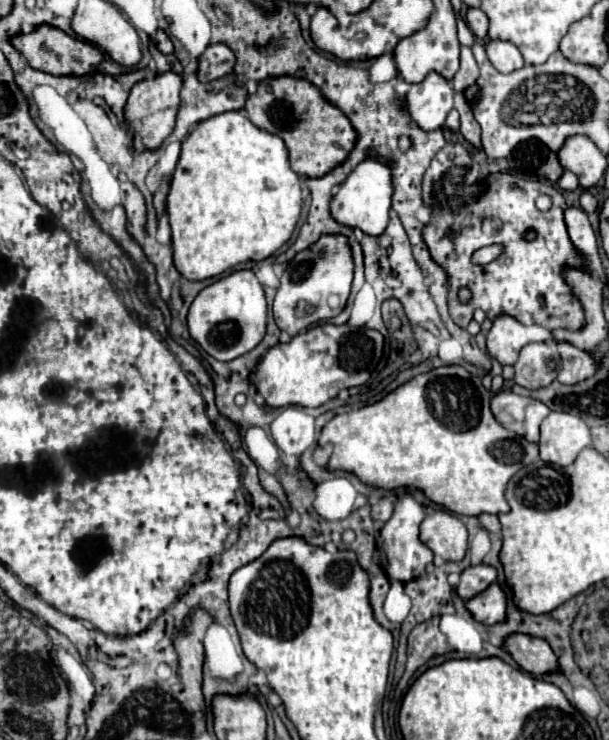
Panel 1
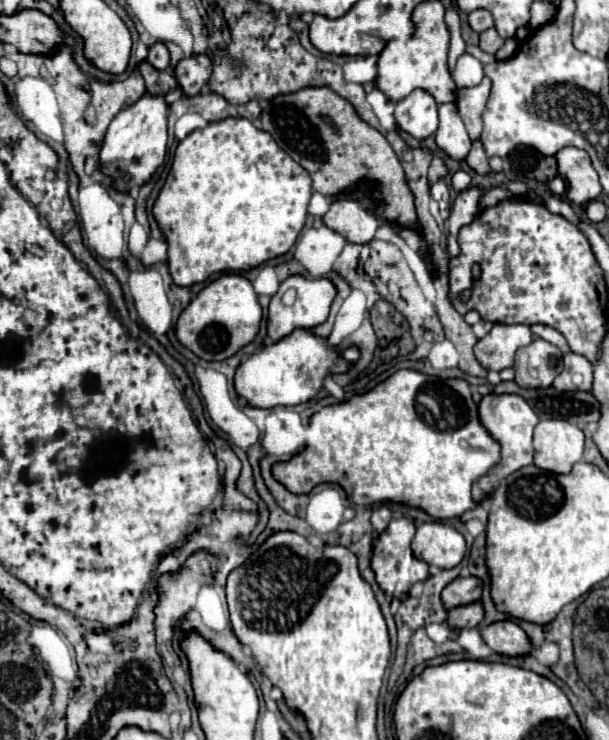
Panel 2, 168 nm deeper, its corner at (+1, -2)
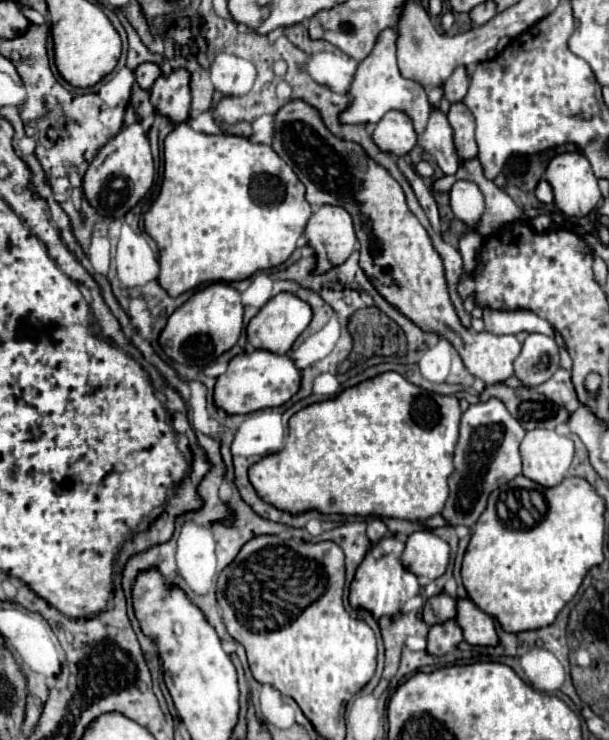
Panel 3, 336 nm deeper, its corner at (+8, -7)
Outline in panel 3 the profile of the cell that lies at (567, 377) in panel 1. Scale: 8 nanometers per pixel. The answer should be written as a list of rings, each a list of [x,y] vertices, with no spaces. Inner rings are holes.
[[[560,368],[550,380],[546,380],[546,382],[540,384],[540,386],[536,386],[536,390],[538,390],[540,394],[544,394],[550,402],[554,402],[554,404],[558,404],[558,406],[564,406],[568,412],[574,412],[574,410],[580,406],[568,370],[562,370],[562,368]]]

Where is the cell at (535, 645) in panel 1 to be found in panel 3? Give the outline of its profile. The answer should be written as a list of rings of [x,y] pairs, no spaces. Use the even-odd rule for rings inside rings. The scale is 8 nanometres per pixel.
[[[456,598],[456,624],[462,628],[464,640],[476,646],[494,646],[498,644],[494,618],[482,612],[470,598]]]

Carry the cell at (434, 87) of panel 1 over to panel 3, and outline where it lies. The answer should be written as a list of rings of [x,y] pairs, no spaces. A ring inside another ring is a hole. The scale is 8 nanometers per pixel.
[[[388,112],[382,116],[382,120],[376,124],[372,132],[374,144],[388,154],[404,156],[408,154],[416,144],[416,132],[412,128],[412,120],[404,112]]]

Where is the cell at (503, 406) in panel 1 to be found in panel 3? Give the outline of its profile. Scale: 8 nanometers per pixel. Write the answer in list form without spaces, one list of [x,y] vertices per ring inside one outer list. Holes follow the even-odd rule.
[[[492,398],[484,404],[470,404],[460,420],[460,436],[454,450],[454,472],[448,478],[450,494],[440,512],[448,526],[474,526],[486,508],[488,494],[522,472],[518,452],[522,438],[524,428],[510,416],[500,400]]]

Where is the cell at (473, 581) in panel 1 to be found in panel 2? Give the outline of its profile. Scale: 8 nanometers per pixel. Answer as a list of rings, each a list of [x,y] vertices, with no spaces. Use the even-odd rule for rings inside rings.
[[[457,577],[443,589],[443,603],[447,609],[479,601],[483,593],[483,581],[479,577]]]

